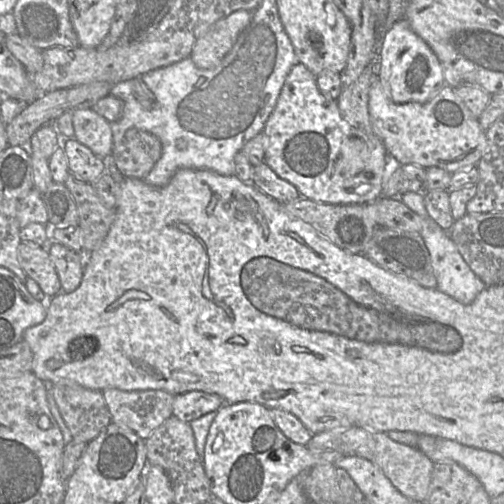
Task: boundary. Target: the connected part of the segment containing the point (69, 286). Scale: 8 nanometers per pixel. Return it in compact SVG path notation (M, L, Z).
M51 241L47 250L58 274L61 291L65 293L75 291L83 278L82 255L56 241Z

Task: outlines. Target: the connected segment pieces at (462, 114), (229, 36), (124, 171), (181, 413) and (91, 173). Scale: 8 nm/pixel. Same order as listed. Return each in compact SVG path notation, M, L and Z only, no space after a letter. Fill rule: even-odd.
M376 76L369 89L368 109L374 134L382 141L390 158L401 165L439 167L452 174L477 166L491 147L478 119L448 85L426 103L395 104L386 97Z
M237 10L216 21L196 41L190 58L201 69L218 65L232 49L240 33L250 24L254 11Z
M138 128L128 129L119 142L113 144L114 166L125 177L144 179L161 156L159 138Z
M193 390L174 396L173 416L191 422L209 412L217 411L225 401L217 394Z
M67 139L63 148L67 155L69 170L85 182L93 184L107 170L105 161L77 139Z

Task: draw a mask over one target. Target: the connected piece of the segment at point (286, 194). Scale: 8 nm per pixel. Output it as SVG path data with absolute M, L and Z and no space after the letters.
M264 162L253 166L251 182L263 193L280 203L291 202L300 197L294 185L280 178Z

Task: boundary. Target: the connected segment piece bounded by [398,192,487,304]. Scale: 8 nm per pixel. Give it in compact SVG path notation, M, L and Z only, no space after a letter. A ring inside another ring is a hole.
M405 192L398 197L407 207L424 218L420 232L431 257L431 264L437 280L437 289L463 304L470 304L487 286L469 267L457 249L449 233L441 228L428 214L424 205L424 193Z

